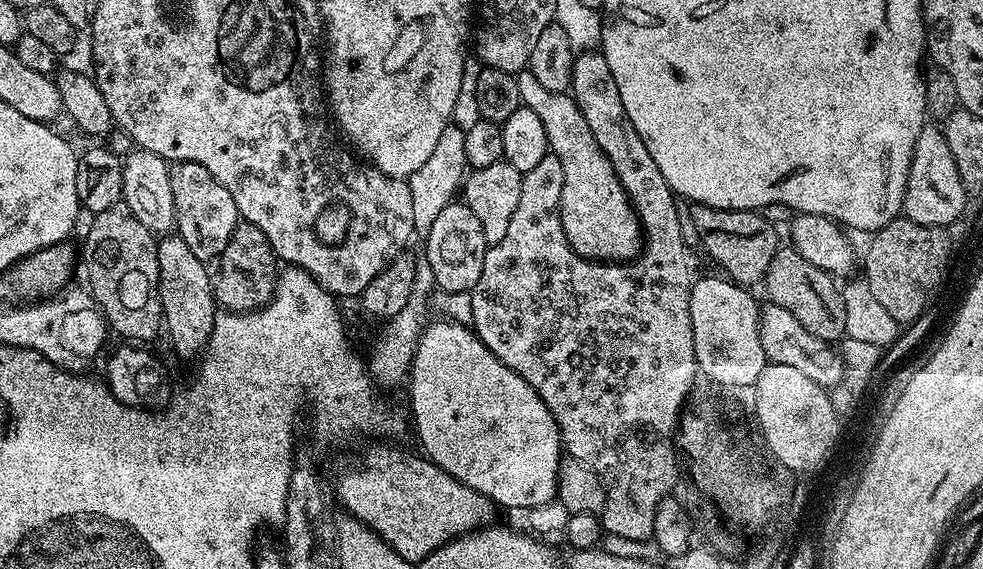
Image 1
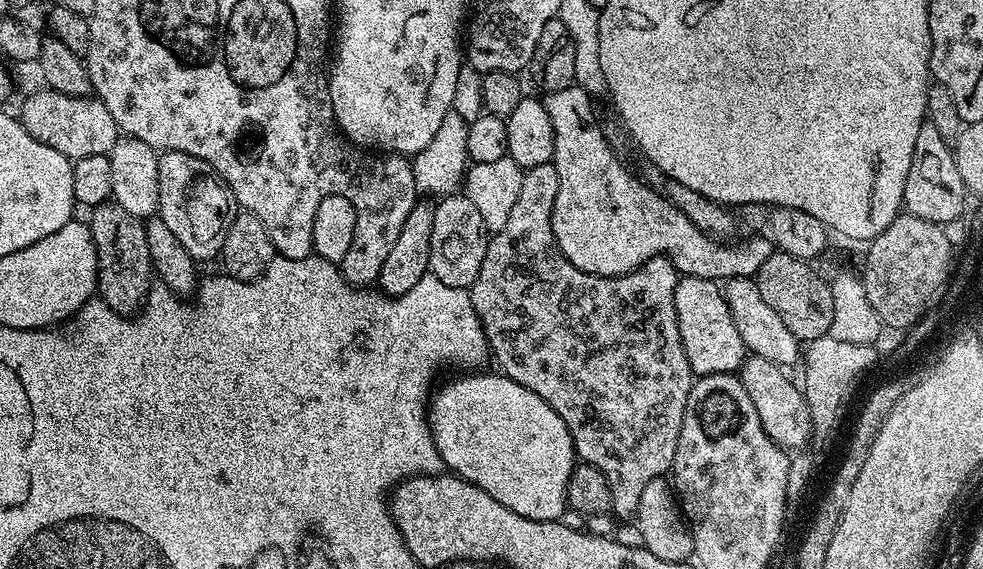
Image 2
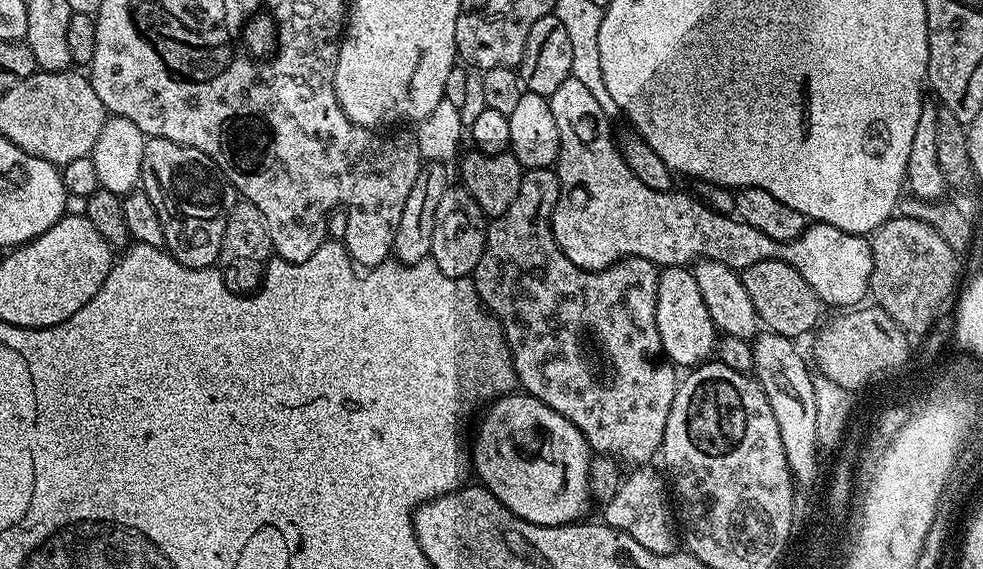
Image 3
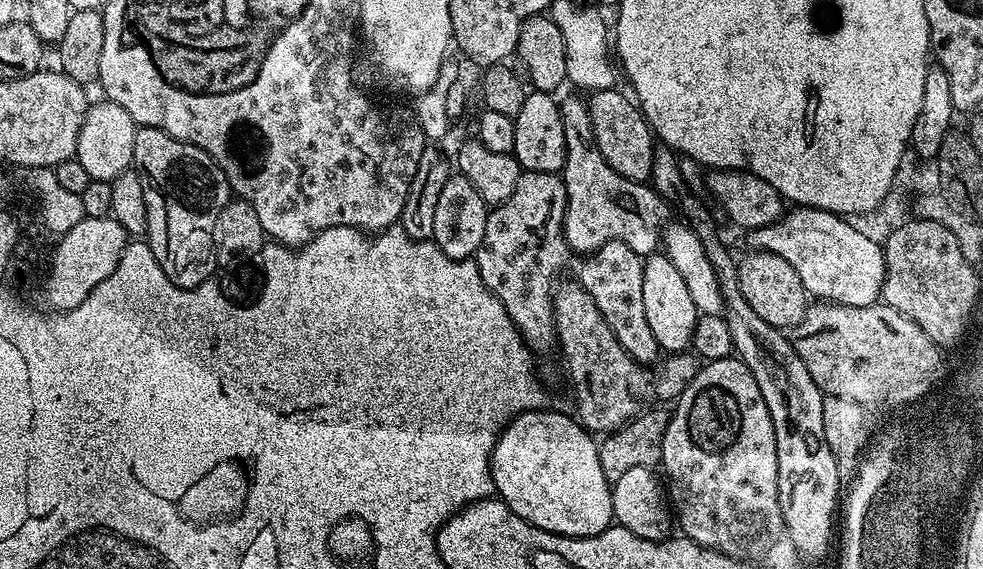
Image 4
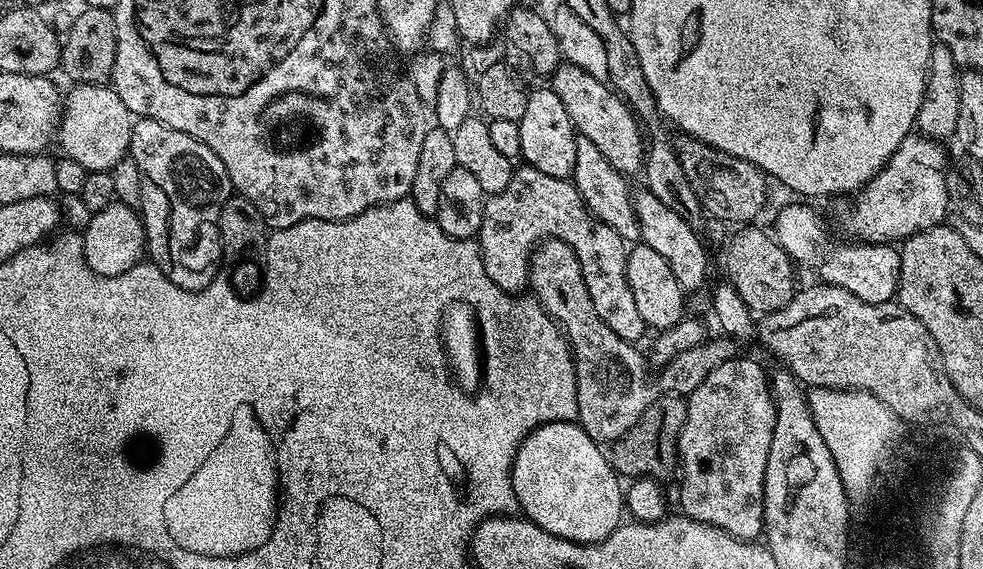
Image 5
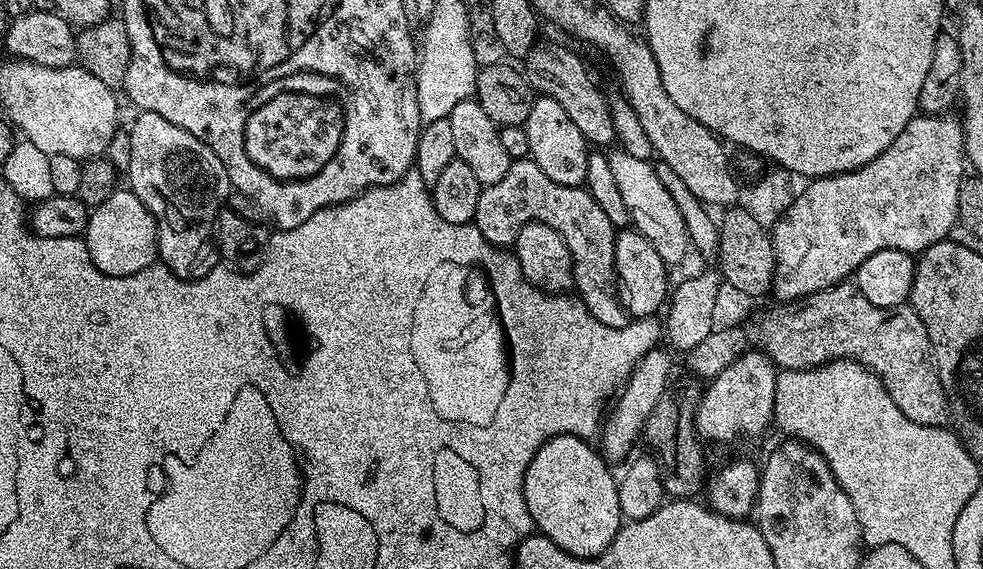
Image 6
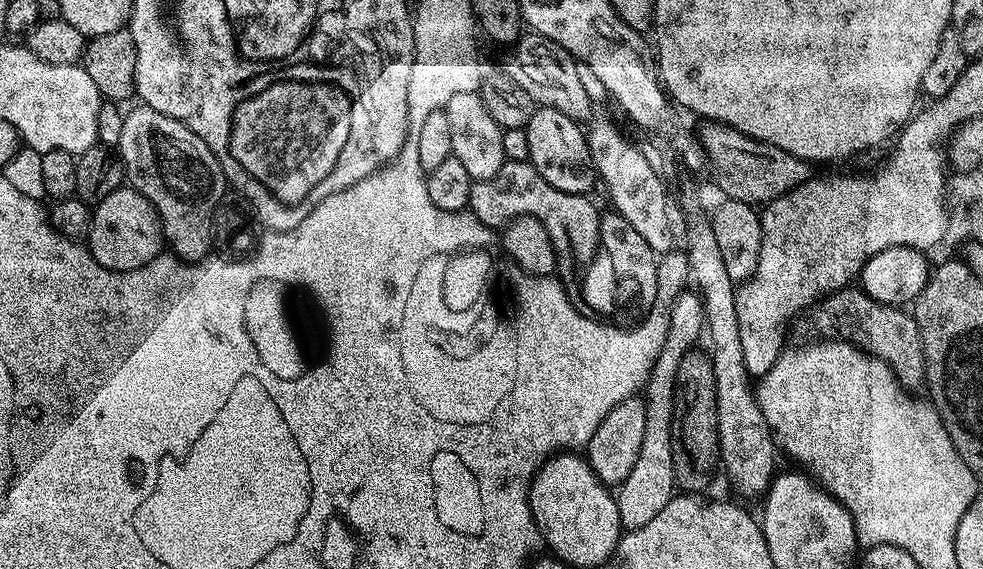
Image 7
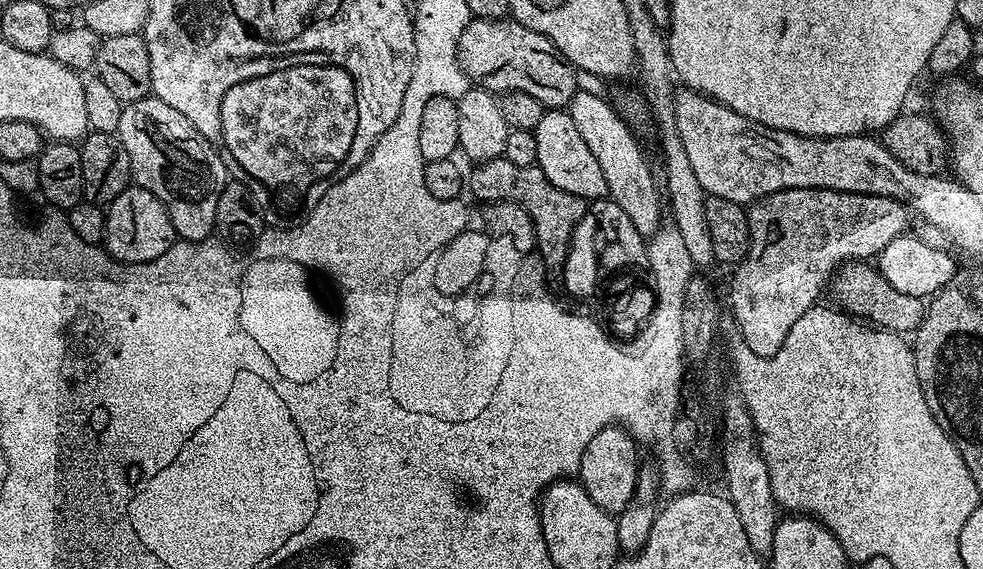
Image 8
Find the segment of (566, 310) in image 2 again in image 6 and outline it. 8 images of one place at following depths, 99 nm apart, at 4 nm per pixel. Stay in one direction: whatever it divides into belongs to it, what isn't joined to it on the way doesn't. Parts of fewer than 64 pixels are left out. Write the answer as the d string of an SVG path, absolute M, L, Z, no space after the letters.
M530 158L527 160L514 160L510 170L506 170L499 182L485 184L481 187L480 197L478 198L478 208L476 210L476 219L474 221L475 231L484 240L489 240L492 246L512 246L515 245L518 230L524 224L530 222L542 222L562 236L570 254L572 255L572 279L574 281L575 291L578 293L578 299L588 313L594 318L603 320L606 326L621 328L630 323L630 317L627 310L620 304L620 298L614 284L614 242L618 231L617 225L606 218L602 206L594 202L594 198L588 193L587 187L581 186L562 186L558 182L553 182L551 178L546 178L542 170Z

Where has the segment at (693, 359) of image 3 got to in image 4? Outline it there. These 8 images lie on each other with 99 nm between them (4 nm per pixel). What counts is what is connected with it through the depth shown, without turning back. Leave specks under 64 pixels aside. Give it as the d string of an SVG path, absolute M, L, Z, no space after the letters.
M657 250L651 256L643 257L643 261L642 303L646 309L646 322L661 350L668 354L683 352L692 343L698 319L694 301L690 299L690 290L678 274L674 262L670 262L663 251Z

